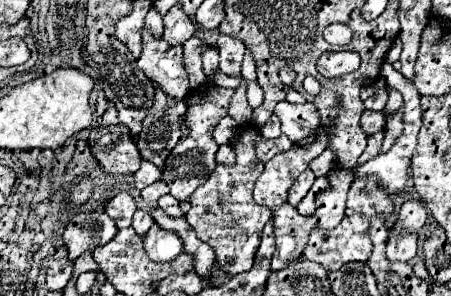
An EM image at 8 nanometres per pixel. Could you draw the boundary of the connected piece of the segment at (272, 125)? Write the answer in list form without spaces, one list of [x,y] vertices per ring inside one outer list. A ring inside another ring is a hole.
[[[273,114],[273,116],[267,120],[267,124],[261,128],[261,134],[263,134],[265,138],[279,138],[279,136],[281,136],[279,126],[281,126],[281,122],[279,122],[279,118]]]

